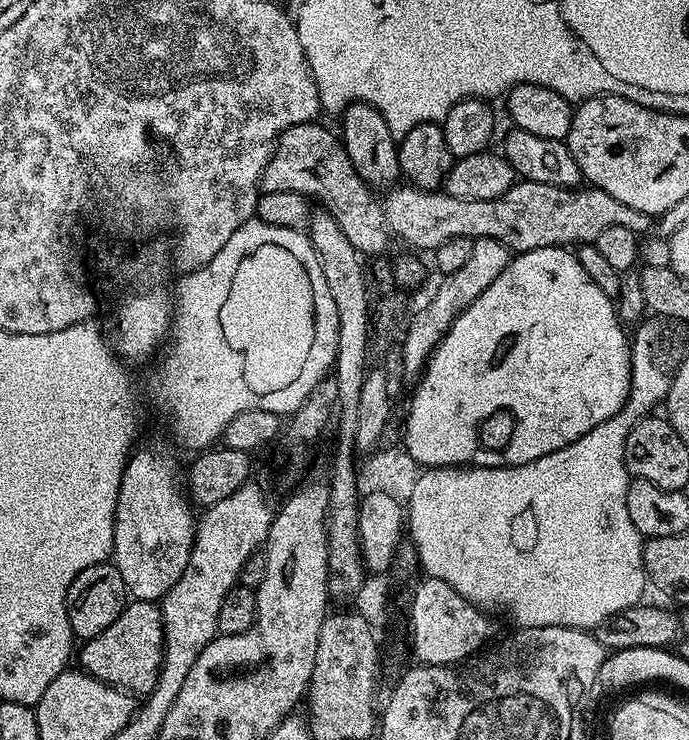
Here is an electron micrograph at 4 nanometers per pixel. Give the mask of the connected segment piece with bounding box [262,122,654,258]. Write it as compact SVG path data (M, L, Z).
M320 122L290 126L276 141L276 150L272 153L272 160L266 166L262 188L264 192L290 190L311 198L323 211L328 212L341 227L342 233L350 240L360 253L361 257L384 256L391 248L401 244L401 249L415 250L417 253L431 253L442 242L450 242L450 238L494 238L502 242L513 253L529 252L539 248L562 248L565 246L579 246L596 241L598 234L606 230L606 226L626 226L626 230L634 230L644 234L653 227L653 217L644 212L634 210L618 198L610 198L600 188L591 186L577 186L563 188L562 186L546 186L542 182L530 182L521 179L512 185L502 198L490 198L482 202L474 202L466 198L454 198L443 190L425 190L411 186L393 187L381 194L377 189L370 187L366 181L354 170L354 162L344 149L344 141L328 128L323 128Z

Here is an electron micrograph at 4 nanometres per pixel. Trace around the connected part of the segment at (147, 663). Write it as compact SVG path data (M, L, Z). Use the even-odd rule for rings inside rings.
M132 600L102 634L79 645L78 660L79 656L79 667L102 682L123 688L129 694L152 692L164 661L163 611L151 600Z

